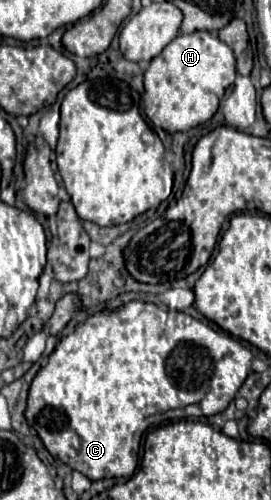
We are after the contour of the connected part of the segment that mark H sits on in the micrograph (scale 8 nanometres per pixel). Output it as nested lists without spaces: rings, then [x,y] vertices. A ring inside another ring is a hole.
[[[208,31],[178,35],[164,51],[150,61],[144,73],[144,113],[164,131],[186,131],[208,121],[224,91],[234,83],[236,59],[232,49]]]

